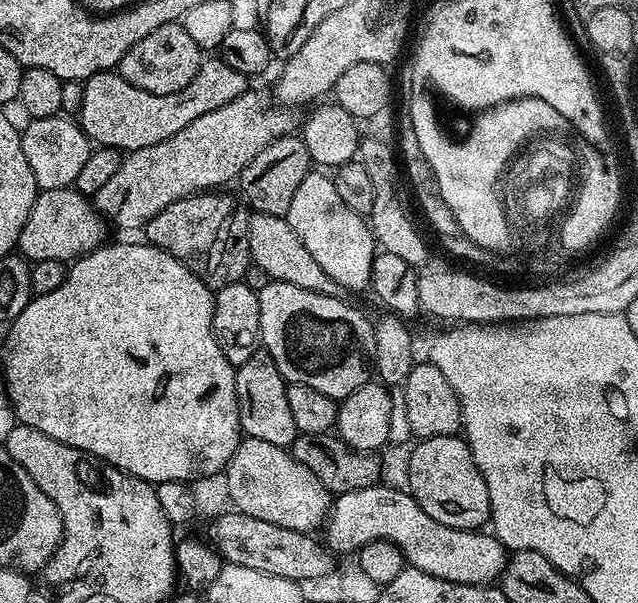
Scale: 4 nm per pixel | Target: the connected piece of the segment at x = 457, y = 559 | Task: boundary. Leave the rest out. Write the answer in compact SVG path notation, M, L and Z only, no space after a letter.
M377 483L372 488L340 492L334 497L325 521L325 544L332 553L355 554L369 542L388 540L390 544L398 546L410 567L433 574L433 578L441 578L445 582L491 586L502 577L509 552L494 535L483 530L441 526L441 522L433 522L433 518L429 518L429 514L417 506L410 491L402 487L383 487L382 483Z

